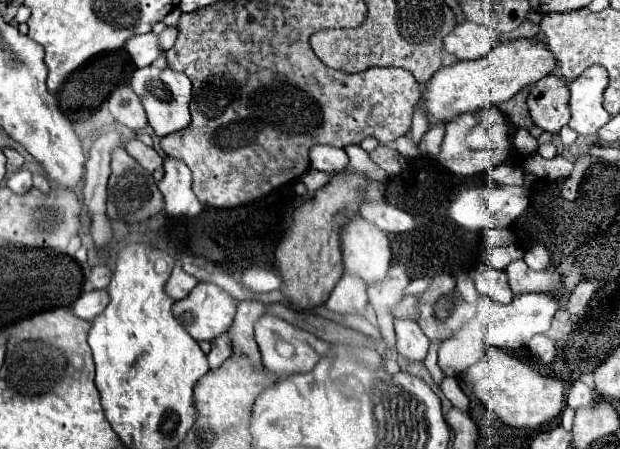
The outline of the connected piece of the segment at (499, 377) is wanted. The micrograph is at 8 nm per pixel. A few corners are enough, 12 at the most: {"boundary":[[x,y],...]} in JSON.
{"boundary":[[490,346],[464,372],[508,426],[560,414],[565,387]]}

